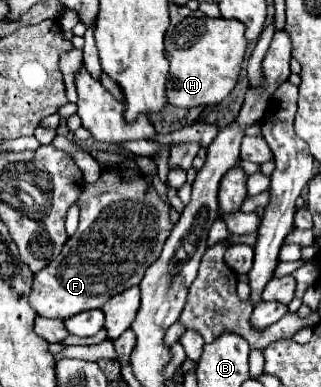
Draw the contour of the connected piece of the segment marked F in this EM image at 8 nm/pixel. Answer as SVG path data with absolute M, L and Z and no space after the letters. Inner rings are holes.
M107 168L101 172L99 180L93 184L85 184L83 194L77 198L79 206L79 228L77 232L65 242L61 254L49 262L47 268L39 270L33 280L29 304L39 316L45 318L59 318L67 320L73 314L83 310L101 308L107 298L121 294L123 290L137 286L145 274L145 270L159 258L163 242L171 232L171 206L157 194L153 186L147 186L147 178L135 176L125 180L121 168Z

